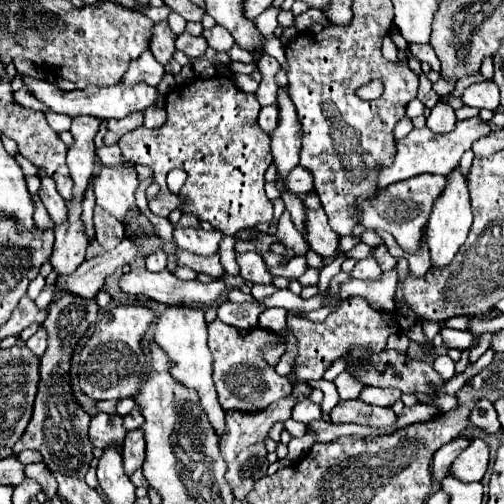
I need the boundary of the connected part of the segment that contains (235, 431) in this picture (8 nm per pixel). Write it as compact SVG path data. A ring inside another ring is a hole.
M294 383L294 391L288 399L282 399L282 401L270 405L262 413L240 413L240 411L228 411L226 413L226 435L220 441L220 451L222 451L222 457L224 457L226 467L228 467L226 481L232 487L236 499L244 501L248 497L248 493L254 489L254 483L266 475L268 463L266 463L266 447L262 441L276 421L286 421L290 417L292 407L294 407L294 395L298 395L298 393L308 395L310 387L304 383Z

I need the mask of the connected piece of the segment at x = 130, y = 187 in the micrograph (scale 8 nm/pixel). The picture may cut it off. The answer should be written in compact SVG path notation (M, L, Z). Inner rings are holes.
M102 167L94 179L96 203L114 215L120 223L128 223L132 217L140 215L136 205L136 189L140 185L138 173L130 169L108 169Z

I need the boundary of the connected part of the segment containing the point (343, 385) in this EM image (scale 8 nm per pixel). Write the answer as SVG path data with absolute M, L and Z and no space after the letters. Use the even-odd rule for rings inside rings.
M342 371L338 377L336 377L336 387L338 387L338 393L340 393L340 397L350 397L350 399L358 399L358 395L360 395L360 391L362 391L362 383L356 379L356 377L352 377L350 373L346 373L346 371Z

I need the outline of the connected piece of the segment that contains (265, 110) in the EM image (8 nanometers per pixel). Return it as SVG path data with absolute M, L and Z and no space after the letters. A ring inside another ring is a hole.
M278 105L262 107L258 123L266 133L272 133L272 129L276 129L276 125L278 125Z

